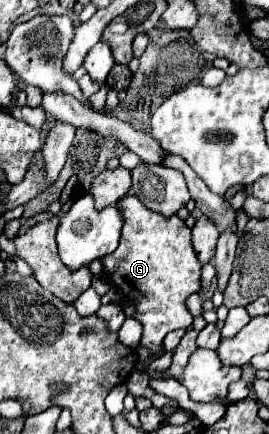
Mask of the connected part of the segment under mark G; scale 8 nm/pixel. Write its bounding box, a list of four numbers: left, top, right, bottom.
[102,196,200,356]

